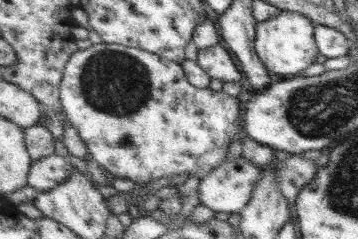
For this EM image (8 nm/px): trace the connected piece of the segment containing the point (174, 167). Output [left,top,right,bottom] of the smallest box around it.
[60,41,244,186]

